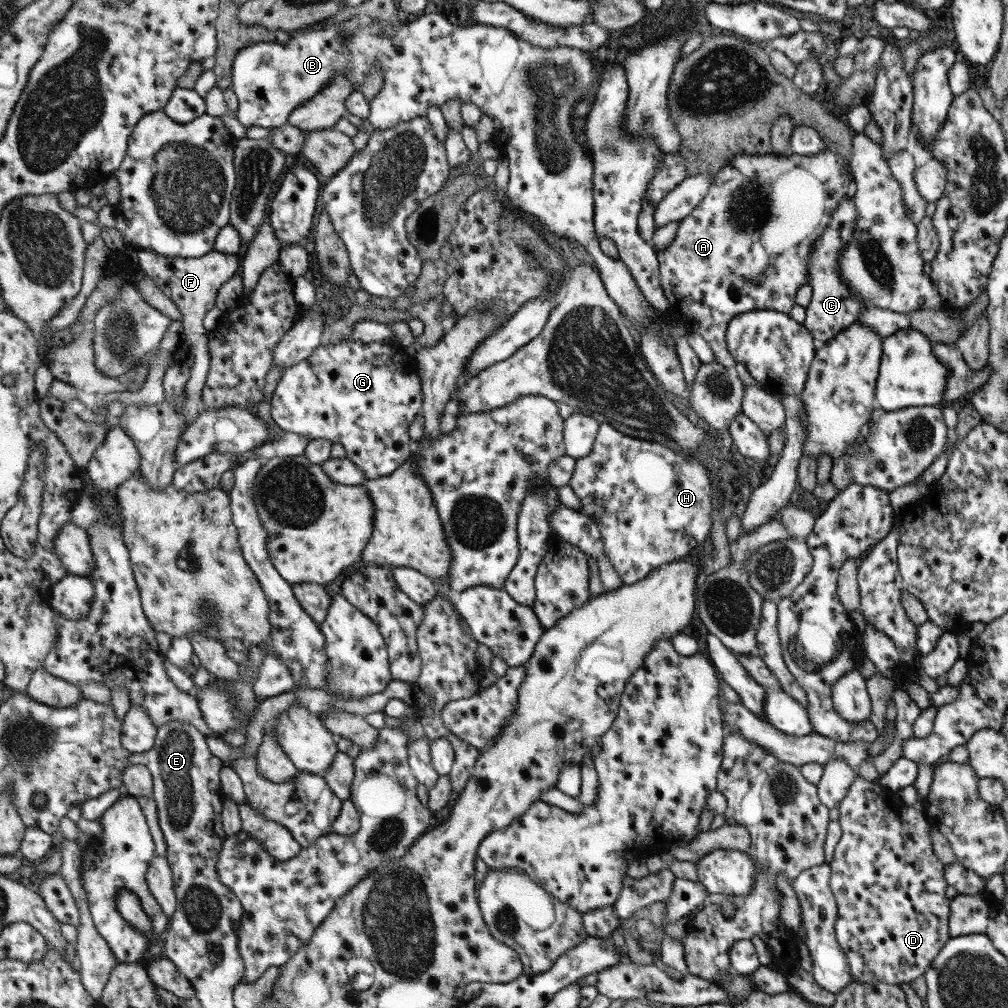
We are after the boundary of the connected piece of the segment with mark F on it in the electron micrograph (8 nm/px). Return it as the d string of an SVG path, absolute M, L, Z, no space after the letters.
M151 249L137 251L138 263L147 276L153 280L159 289L181 310L189 350L193 355L194 365L192 375L186 384L186 392L189 392L189 404L185 406L186 422L193 426L205 409L202 392L207 382L211 366L211 355L208 351L208 331L203 328L205 314L216 306L216 299L221 288L229 280L242 271L242 255L224 253L215 249L209 255L200 257L176 257L165 256Z

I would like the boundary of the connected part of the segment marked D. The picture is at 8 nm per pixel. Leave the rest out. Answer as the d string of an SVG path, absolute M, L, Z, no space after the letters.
M856 774L855 778L853 778L853 783L849 785L847 793L840 800L837 811L839 812L838 822L841 836L834 846L832 859L828 862L828 867L831 871L828 886L836 902L837 920L834 922L834 933L837 944L846 956L851 980L867 983L884 982L885 984L895 985L909 983L914 978L917 978L917 976L921 976L929 968L931 961L935 958L943 943L950 937L948 935L950 899L944 895L944 891L947 888L943 878L944 866L933 855L933 851L931 851L931 838L929 837L931 824L928 823L924 814L924 804L904 804L899 798L894 797L889 790L880 789L877 782L868 783Z

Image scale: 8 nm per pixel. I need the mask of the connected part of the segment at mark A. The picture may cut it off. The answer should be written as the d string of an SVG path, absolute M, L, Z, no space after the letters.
M826 146L815 156L736 154L714 174L712 185L700 204L678 220L673 240L666 248L654 248L659 285L669 305L668 312L677 313L688 332L701 336L713 351L714 362L728 370L736 364L727 352L724 336L727 324L735 315L759 310L783 314L791 311L797 290L809 284L807 262L815 238L829 224L838 202L851 195L852 187L846 164Z

